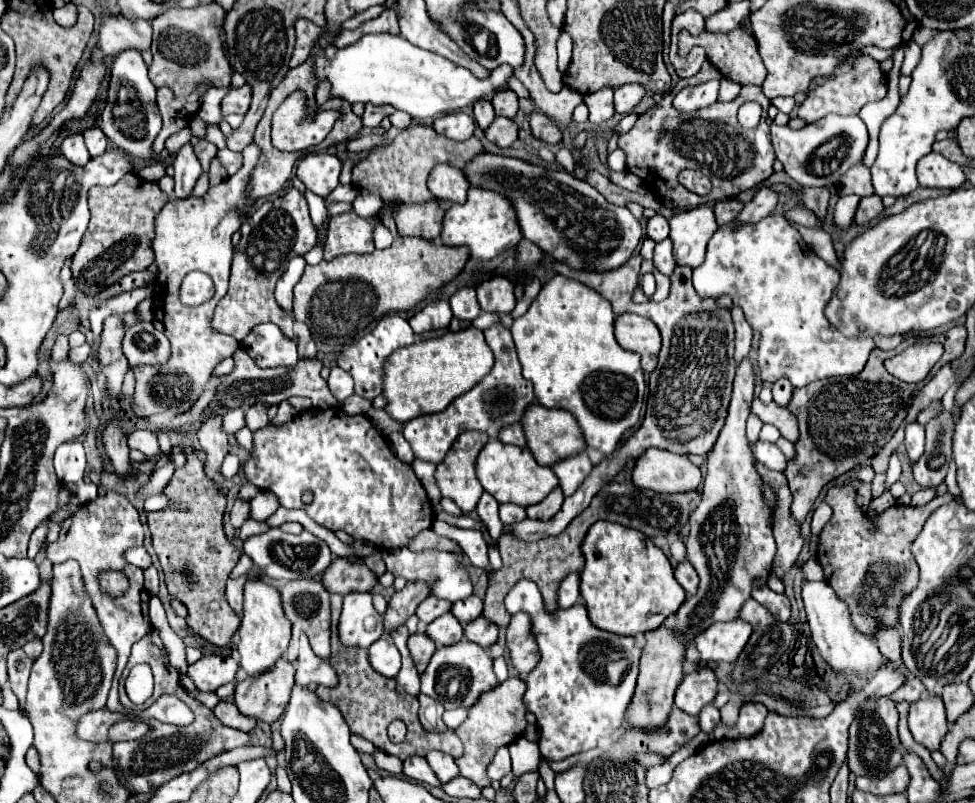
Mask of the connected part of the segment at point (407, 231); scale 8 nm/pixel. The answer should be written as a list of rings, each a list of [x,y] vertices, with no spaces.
[[[426,203],[424,207],[394,207],[392,212],[398,234],[434,241],[440,233],[444,209],[440,203]]]

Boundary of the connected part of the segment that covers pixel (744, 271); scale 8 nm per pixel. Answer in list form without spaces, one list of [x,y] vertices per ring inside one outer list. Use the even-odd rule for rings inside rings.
[[[768,215],[758,223],[728,223],[718,227],[712,235],[706,251],[706,261],[694,269],[694,289],[702,297],[718,299],[730,295],[732,303],[744,311],[746,321],[760,333],[758,347],[758,371],[760,379],[774,383],[780,377],[788,377],[794,387],[804,387],[812,381],[836,375],[856,375],[864,369],[874,341],[870,337],[844,337],[824,315],[834,289],[838,287],[840,273],[826,265],[816,253],[802,249],[802,237],[796,227],[784,221],[782,215]]]

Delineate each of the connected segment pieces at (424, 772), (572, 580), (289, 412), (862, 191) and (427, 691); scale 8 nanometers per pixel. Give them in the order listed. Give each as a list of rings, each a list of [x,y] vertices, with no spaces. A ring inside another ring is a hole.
[[[408,757],[404,761],[404,775],[410,777],[410,779],[416,779],[416,781],[422,781],[426,785],[440,785],[440,781],[436,779],[434,771],[430,769],[430,765],[426,763],[424,757]]]
[[[572,573],[560,583],[560,587],[558,587],[558,607],[564,607],[564,609],[572,607],[580,599],[578,581],[580,581],[580,575]]]
[[[284,401],[284,403],[280,403],[278,415],[270,423],[272,425],[284,425],[284,423],[290,423],[294,417],[296,417],[296,409],[288,401]]]
[[[858,163],[858,167],[852,167],[844,179],[840,179],[840,195],[872,195],[872,183],[870,183],[870,171],[866,167],[862,167],[862,163]]]
[[[462,639],[454,645],[436,649],[426,671],[420,675],[420,691],[432,699],[438,699],[446,709],[454,709],[460,705],[472,707],[484,691],[488,691],[496,685],[498,685],[498,681],[492,671],[492,659],[490,659],[488,651],[480,649],[480,645],[476,645],[468,639]]]

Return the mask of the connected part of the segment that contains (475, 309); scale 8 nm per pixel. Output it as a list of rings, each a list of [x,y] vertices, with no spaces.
[[[462,287],[450,297],[450,307],[454,317],[462,321],[474,321],[480,315],[480,305],[476,301],[476,291],[474,287]]]

